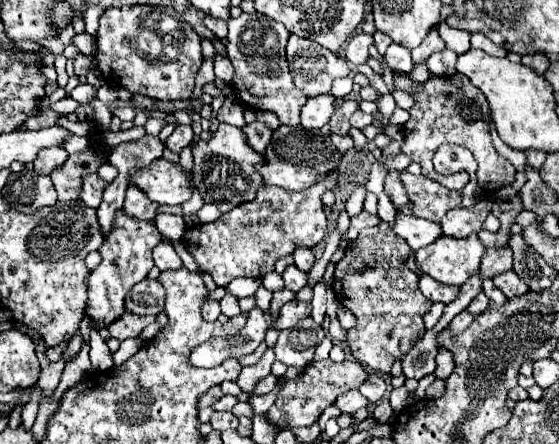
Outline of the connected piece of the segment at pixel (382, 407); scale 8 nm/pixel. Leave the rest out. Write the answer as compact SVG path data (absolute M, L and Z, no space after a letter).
M384 398L384 400L380 400L380 402L376 404L376 408L374 408L374 412L372 412L372 416L380 420L378 424L384 424L384 422L388 422L388 418L390 418L390 414L392 414L392 406L390 406L390 402L388 402L386 398Z

